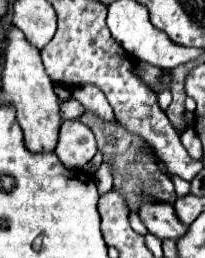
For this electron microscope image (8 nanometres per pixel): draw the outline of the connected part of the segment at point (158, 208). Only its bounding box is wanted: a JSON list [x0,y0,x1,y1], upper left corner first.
[139,196,187,240]

